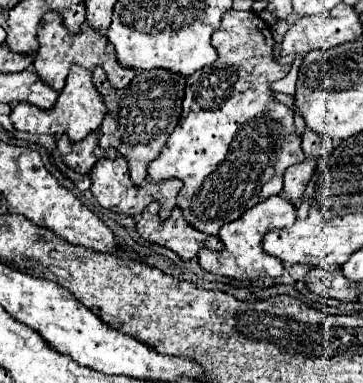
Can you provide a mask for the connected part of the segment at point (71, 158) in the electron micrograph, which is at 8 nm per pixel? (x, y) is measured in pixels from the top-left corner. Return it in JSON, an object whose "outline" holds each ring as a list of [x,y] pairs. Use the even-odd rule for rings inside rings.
{"outline":[[[96,133],[88,135],[88,137],[86,137],[84,141],[80,141],[80,143],[70,143],[66,137],[60,137],[56,145],[58,145],[58,151],[60,151],[60,155],[62,155],[62,161],[64,161],[72,171],[76,171],[76,173],[80,173],[80,175],[88,175],[90,169],[94,167],[94,163],[96,163],[98,159],[104,159],[104,157],[112,159],[112,157],[118,155],[118,153],[112,151],[112,149],[100,149]]]}

